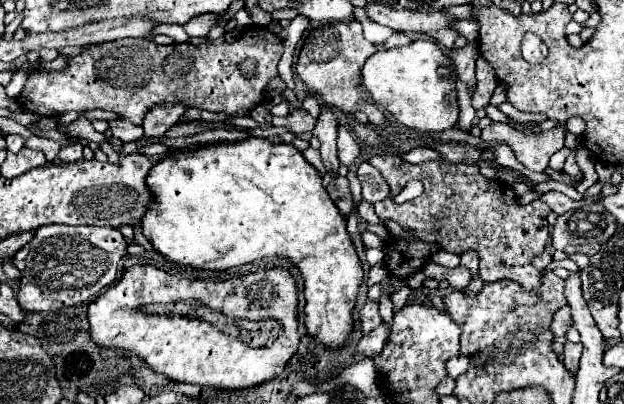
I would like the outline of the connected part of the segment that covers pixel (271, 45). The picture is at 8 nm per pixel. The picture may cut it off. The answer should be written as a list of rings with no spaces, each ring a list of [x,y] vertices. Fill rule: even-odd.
[[[253,26],[241,34],[235,42],[223,42],[223,44],[169,44],[169,46],[159,46],[153,40],[147,38],[125,38],[125,40],[113,40],[113,42],[103,42],[95,46],[87,46],[87,50],[75,58],[69,58],[69,66],[63,72],[31,72],[29,80],[19,96],[19,104],[35,114],[41,116],[53,116],[53,114],[63,114],[63,112],[83,112],[83,110],[109,110],[121,116],[123,120],[141,126],[145,114],[165,102],[179,102],[185,104],[187,108],[201,108],[201,110],[211,110],[211,112],[225,112],[229,116],[239,114],[239,112],[249,112],[257,104],[265,100],[265,88],[273,76],[277,76],[277,64],[283,54],[283,42],[277,34],[273,34],[267,28]],[[243,60],[255,60],[255,74],[245,76],[239,70],[239,64]]]

